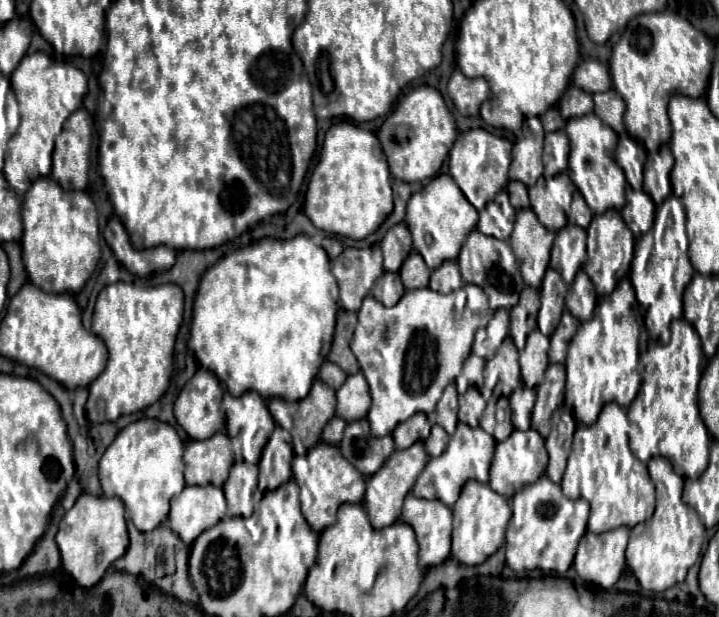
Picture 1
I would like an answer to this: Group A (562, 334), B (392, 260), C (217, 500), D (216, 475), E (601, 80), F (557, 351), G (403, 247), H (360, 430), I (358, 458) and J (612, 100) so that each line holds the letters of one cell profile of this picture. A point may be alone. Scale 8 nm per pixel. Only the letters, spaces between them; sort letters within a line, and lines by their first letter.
A F
B G
C
D
E
H I
J

